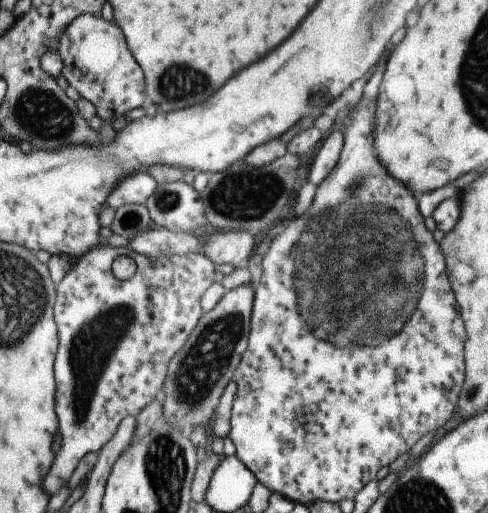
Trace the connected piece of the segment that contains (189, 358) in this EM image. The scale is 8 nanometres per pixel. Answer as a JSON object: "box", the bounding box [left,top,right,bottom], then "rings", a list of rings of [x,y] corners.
{"box":[159,284,253,434],"rings":[[[247,284],[225,292],[209,312],[201,314],[182,347],[168,360],[159,397],[162,421],[187,434],[195,425],[209,427],[219,397],[245,350],[252,302],[253,291]]]}

